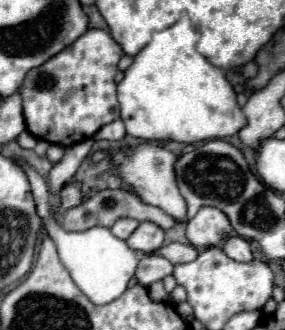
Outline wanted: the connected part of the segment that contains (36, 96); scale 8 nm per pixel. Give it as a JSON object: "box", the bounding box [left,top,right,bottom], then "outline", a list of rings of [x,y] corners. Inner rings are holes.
{"box":[20,28,122,148],"outline":[[[92,28],[42,66],[32,68],[20,84],[22,112],[28,132],[52,144],[62,142],[66,148],[80,140],[92,138],[104,124],[118,120],[120,108],[116,100],[114,76],[118,72],[120,56],[122,50],[112,36],[104,30]],[[66,102],[82,102],[80,114],[70,108],[70,104],[66,106]]]}

